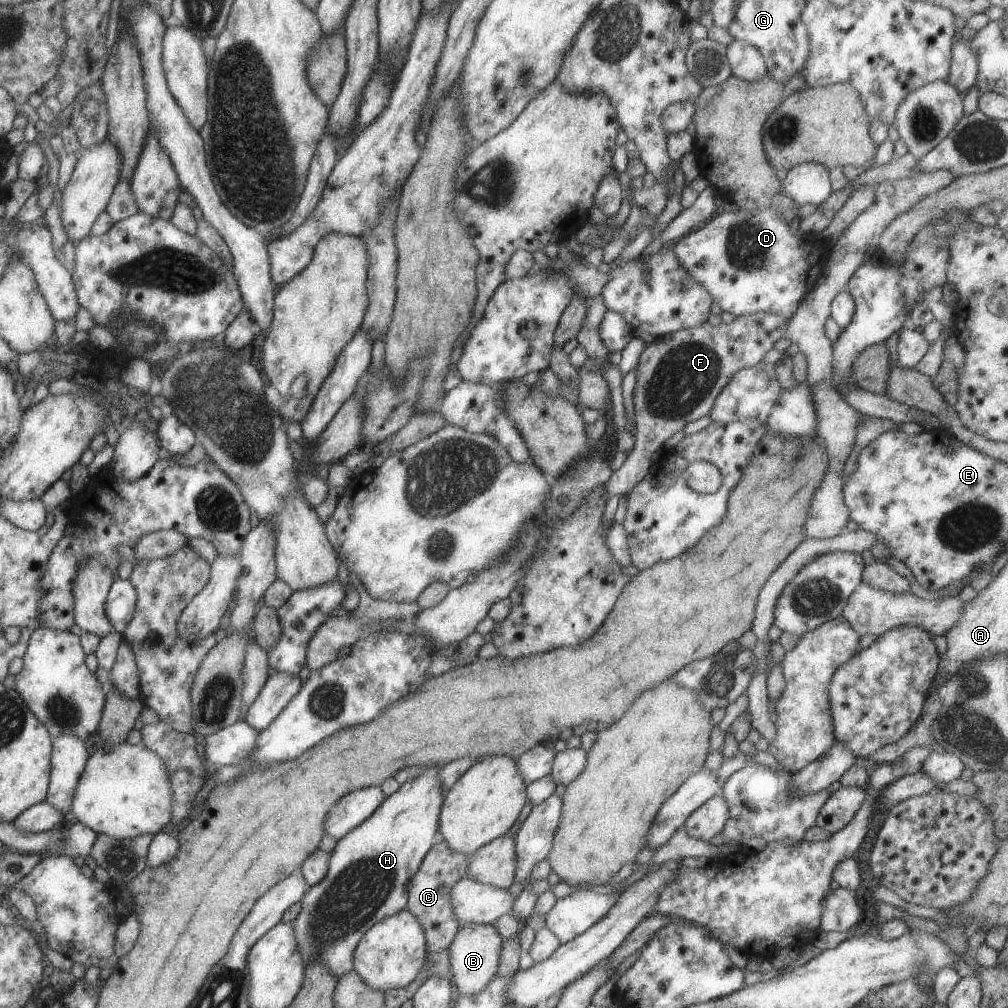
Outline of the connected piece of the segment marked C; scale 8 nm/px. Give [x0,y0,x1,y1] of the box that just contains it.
[406,832,468,953]

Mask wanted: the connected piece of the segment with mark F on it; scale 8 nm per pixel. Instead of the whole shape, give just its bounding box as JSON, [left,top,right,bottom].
[603,312,789,497]

